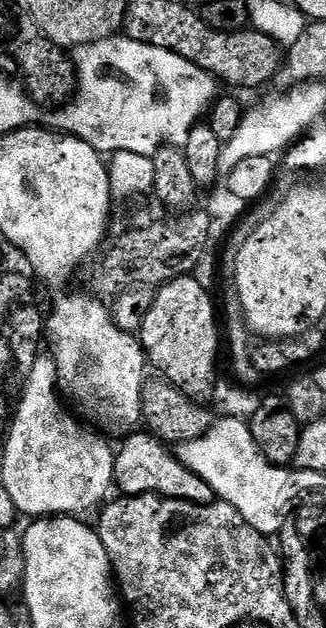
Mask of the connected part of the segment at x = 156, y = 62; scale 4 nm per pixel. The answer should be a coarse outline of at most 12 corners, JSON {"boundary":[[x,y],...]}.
{"boundary":[[127,35],[81,45],[51,128],[101,155],[182,147],[217,78]]}

